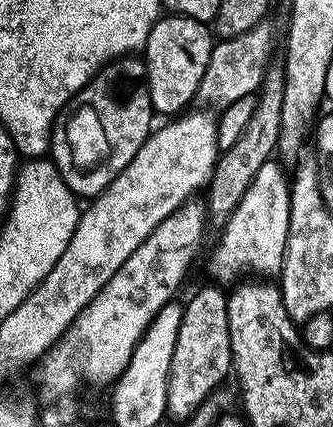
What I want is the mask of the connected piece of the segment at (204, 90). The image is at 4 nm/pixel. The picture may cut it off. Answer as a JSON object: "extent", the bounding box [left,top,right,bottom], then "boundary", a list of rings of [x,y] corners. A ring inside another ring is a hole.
{"extent":[196,22,273,109],"boundary":[[[263,22],[255,25],[255,29],[251,29],[247,33],[239,33],[239,37],[214,42],[207,73],[203,73],[203,81],[197,90],[196,102],[198,104],[214,103],[214,108],[220,109],[231,101],[239,101],[239,97],[244,95],[256,96],[261,89],[265,70],[271,65],[272,59],[269,59],[273,55],[271,23]]]}

